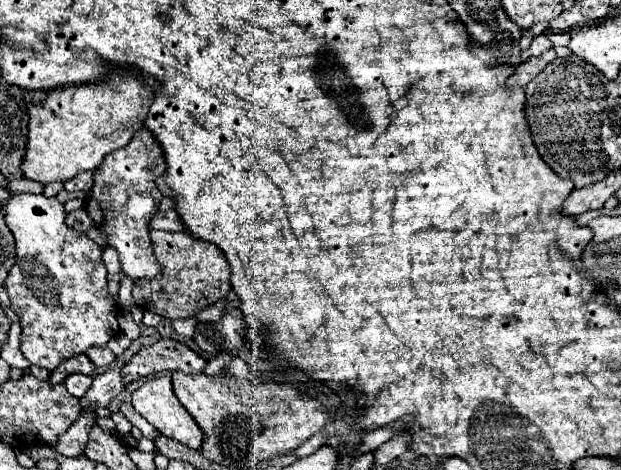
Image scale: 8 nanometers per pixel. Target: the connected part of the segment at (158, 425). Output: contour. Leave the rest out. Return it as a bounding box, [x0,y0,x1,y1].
[131,375,203,449]

